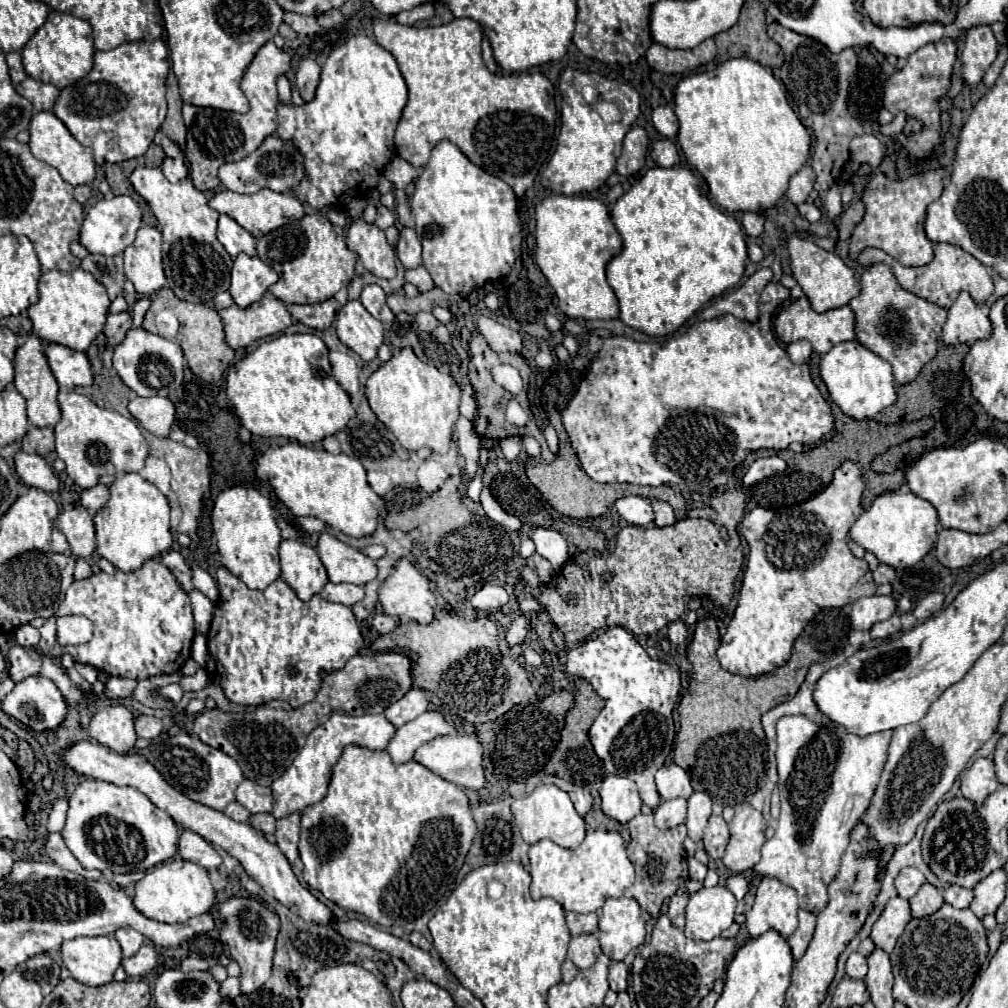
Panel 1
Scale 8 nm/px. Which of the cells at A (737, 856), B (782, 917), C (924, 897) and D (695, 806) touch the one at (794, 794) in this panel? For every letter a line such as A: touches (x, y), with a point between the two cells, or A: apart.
A: touches (760, 854)
B: touches (784, 884)
C: apart
D: apart

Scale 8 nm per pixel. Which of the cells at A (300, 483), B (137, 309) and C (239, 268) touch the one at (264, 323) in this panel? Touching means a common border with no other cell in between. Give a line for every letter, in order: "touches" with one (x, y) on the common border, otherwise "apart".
A: apart
B: apart
C: touches (251, 303)

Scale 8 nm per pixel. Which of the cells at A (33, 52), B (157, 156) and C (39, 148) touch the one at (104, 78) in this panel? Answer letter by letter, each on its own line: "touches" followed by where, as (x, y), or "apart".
A: touches (82, 76)
B: touches (147, 149)
C: touches (75, 138)

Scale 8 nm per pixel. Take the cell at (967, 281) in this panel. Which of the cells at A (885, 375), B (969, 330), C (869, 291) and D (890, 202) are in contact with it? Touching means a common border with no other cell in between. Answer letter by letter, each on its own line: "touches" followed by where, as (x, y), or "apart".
A: apart
B: touches (969, 296)
C: touches (906, 288)
D: touches (895, 258)

